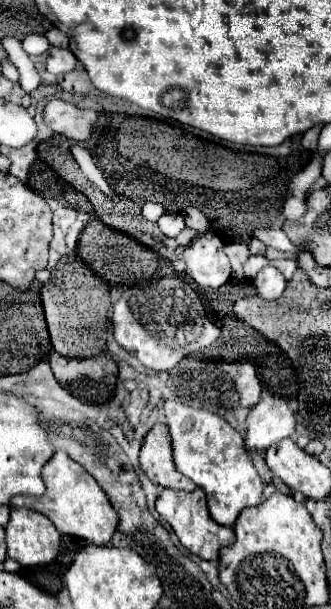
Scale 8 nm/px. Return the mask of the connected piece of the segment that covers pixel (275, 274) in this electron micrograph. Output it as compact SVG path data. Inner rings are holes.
M267 265L257 273L253 287L257 291L257 297L261 297L263 301L275 301L285 293L287 279L279 269L275 269L273 265Z

